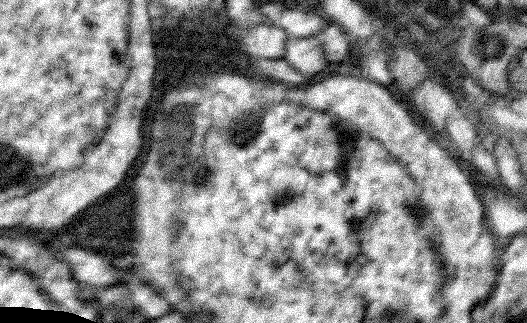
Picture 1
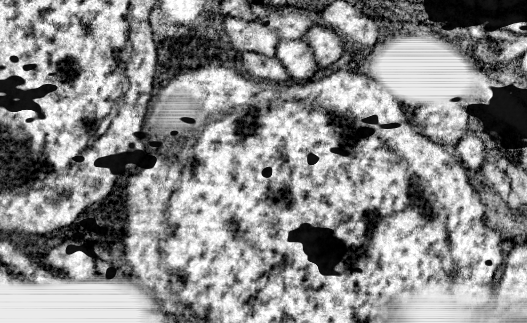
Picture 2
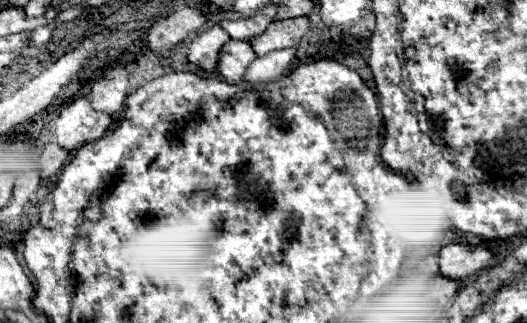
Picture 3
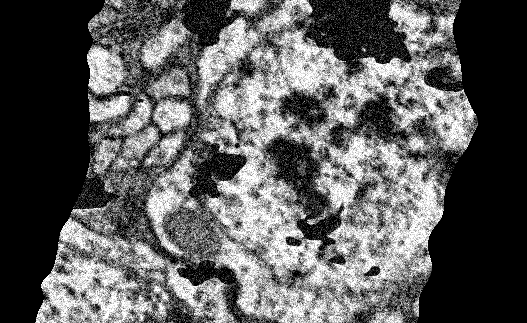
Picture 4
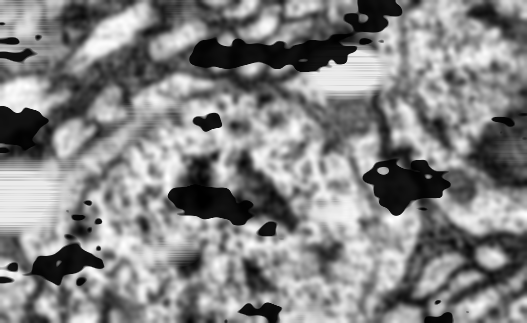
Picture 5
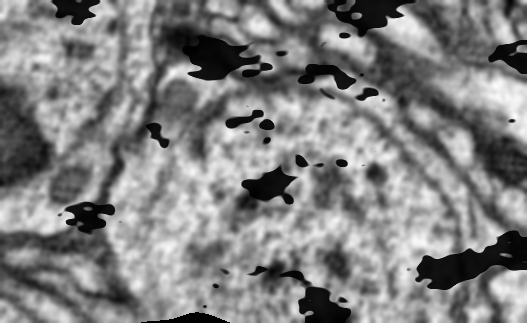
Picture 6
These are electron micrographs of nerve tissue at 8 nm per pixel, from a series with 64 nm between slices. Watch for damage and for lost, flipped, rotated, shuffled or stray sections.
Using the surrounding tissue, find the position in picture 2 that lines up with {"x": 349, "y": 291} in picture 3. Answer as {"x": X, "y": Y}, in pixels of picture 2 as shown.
{"x": 177, "y": 291}

